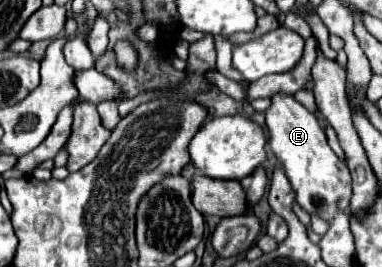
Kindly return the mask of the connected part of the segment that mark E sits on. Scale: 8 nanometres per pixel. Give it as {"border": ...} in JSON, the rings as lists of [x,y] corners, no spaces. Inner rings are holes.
{"border":[[[276,94],[272,98],[272,106],[266,110],[266,126],[270,130],[270,146],[294,186],[296,202],[308,214],[316,214],[330,226],[336,220],[340,204],[344,202],[344,206],[350,206],[352,176],[346,162],[332,152],[316,118],[296,102],[294,96]]]}

